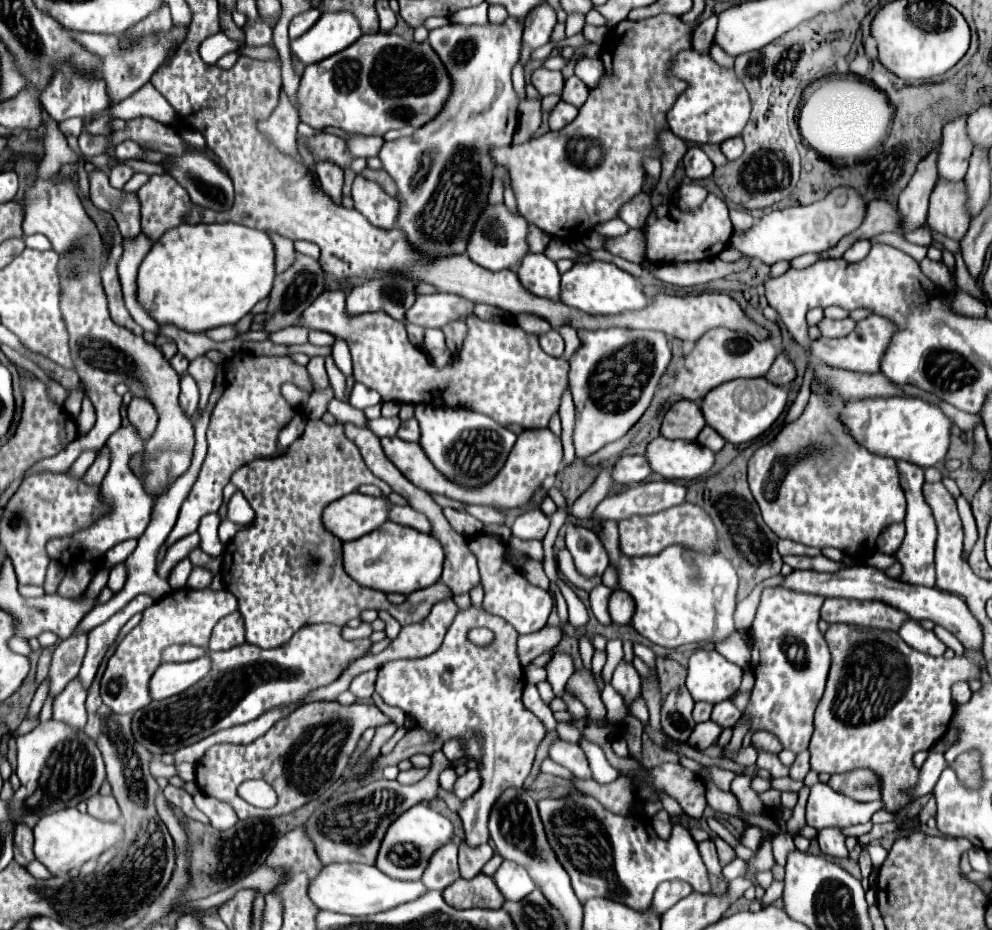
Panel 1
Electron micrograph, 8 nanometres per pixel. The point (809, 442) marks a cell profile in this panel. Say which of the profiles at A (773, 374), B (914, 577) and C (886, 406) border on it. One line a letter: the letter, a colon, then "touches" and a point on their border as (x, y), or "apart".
A: apart
B: touches (902, 490)
C: touches (860, 443)

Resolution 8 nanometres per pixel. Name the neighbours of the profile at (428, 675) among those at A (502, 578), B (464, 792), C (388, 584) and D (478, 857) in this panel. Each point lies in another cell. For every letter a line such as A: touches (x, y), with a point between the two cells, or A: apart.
A: touches (502, 618)
B: touches (479, 784)
C: apart
D: touches (476, 845)

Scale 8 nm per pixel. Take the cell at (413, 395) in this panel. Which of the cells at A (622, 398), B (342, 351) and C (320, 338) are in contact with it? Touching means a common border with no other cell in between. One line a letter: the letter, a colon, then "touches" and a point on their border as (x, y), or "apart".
A: touches (568, 374)
B: touches (349, 352)
C: touches (324, 331)

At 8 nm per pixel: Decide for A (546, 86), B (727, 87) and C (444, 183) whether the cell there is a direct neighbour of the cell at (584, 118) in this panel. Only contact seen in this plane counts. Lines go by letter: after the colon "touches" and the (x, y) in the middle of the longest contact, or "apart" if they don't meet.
A: apart
B: touches (676, 78)
C: touches (498, 148)

